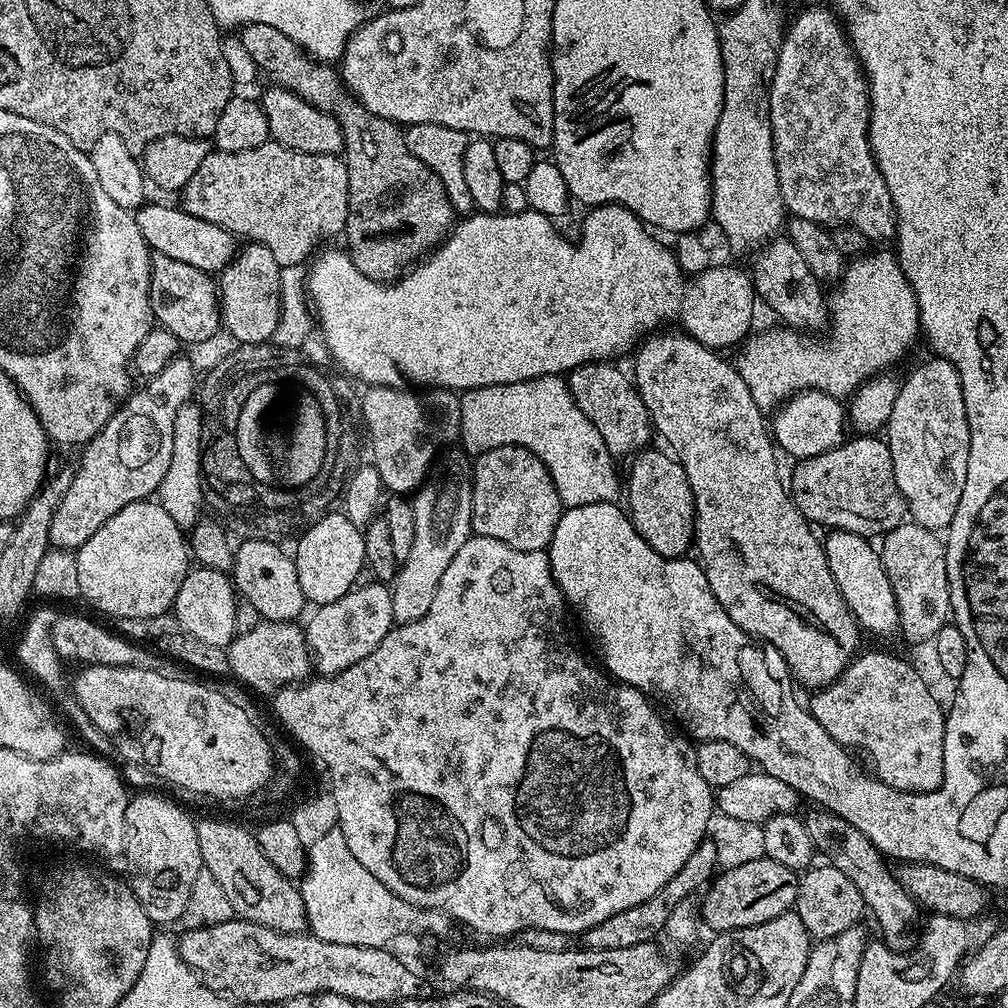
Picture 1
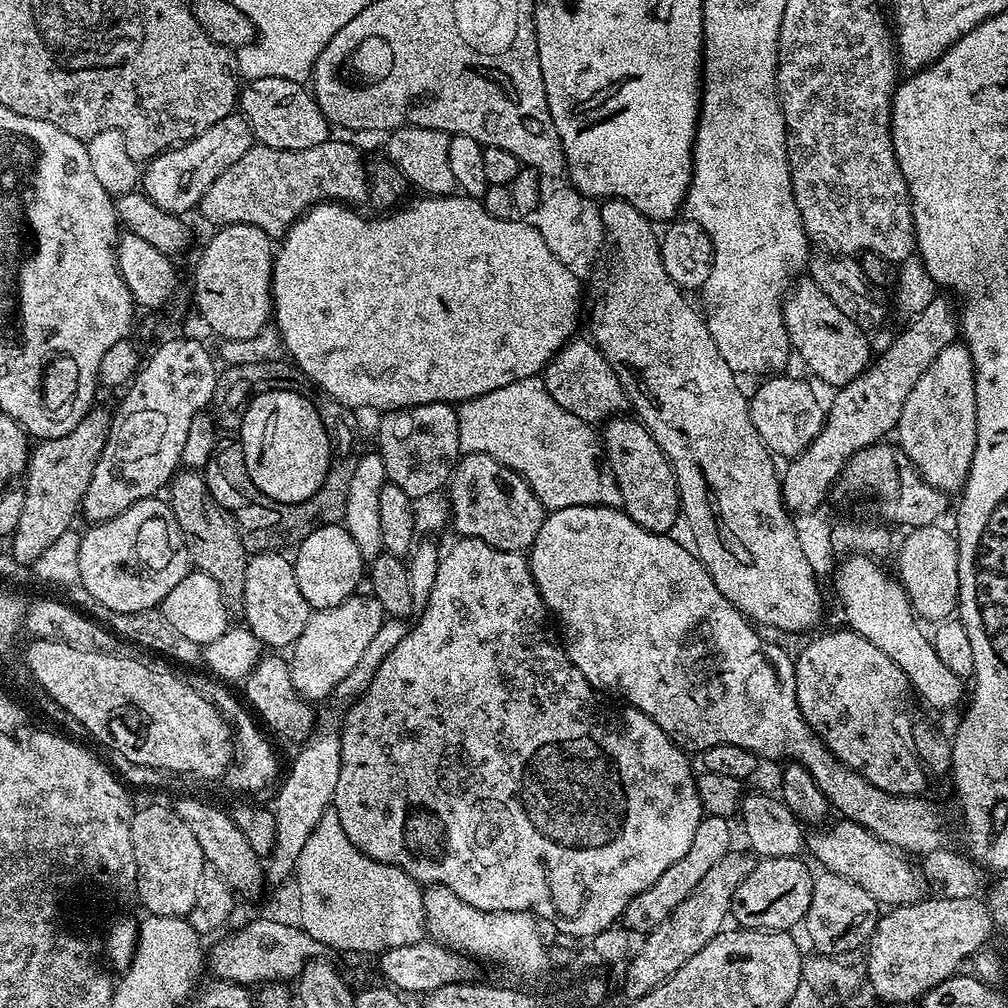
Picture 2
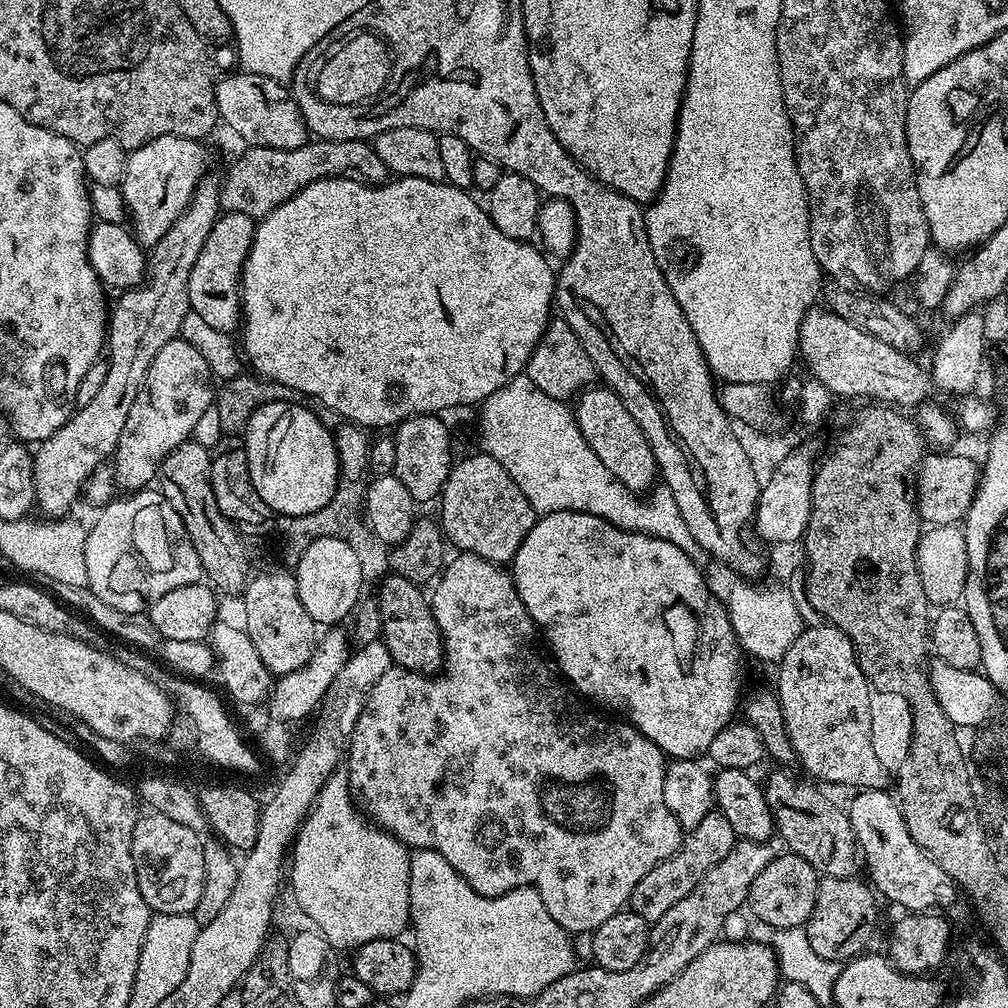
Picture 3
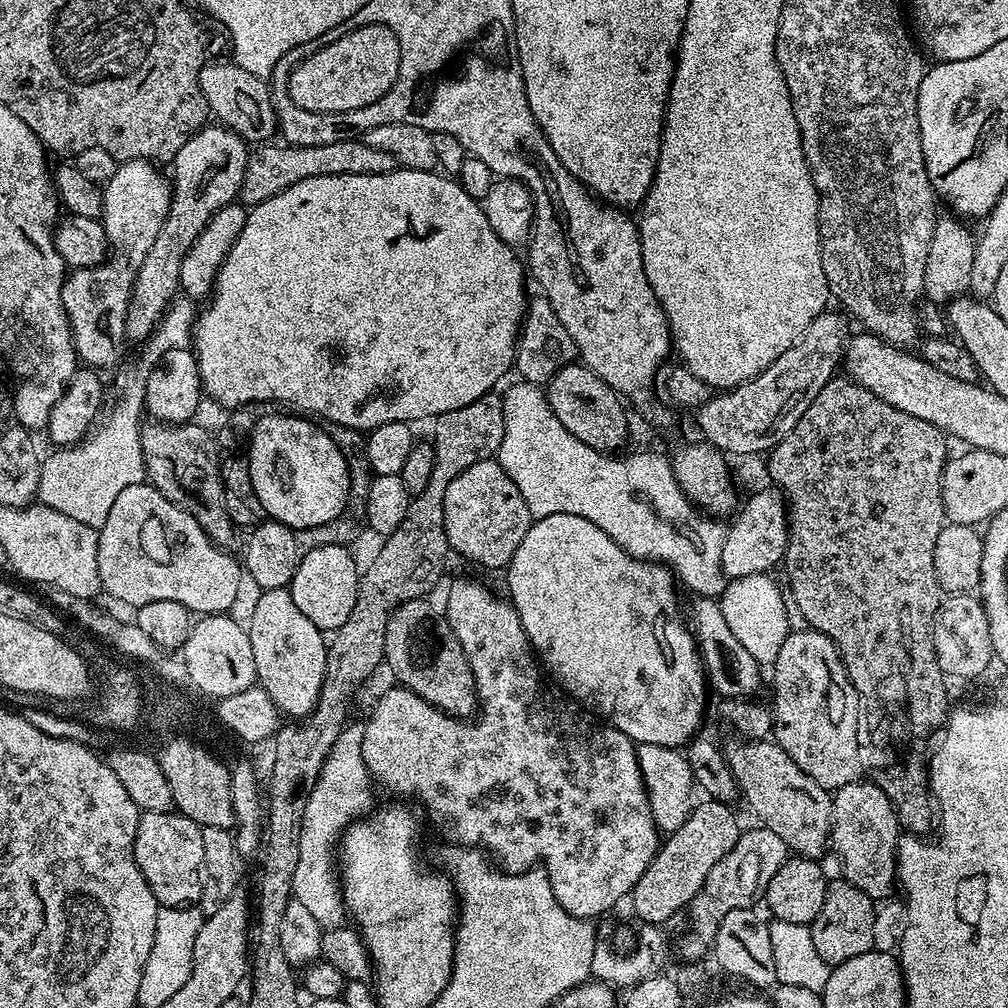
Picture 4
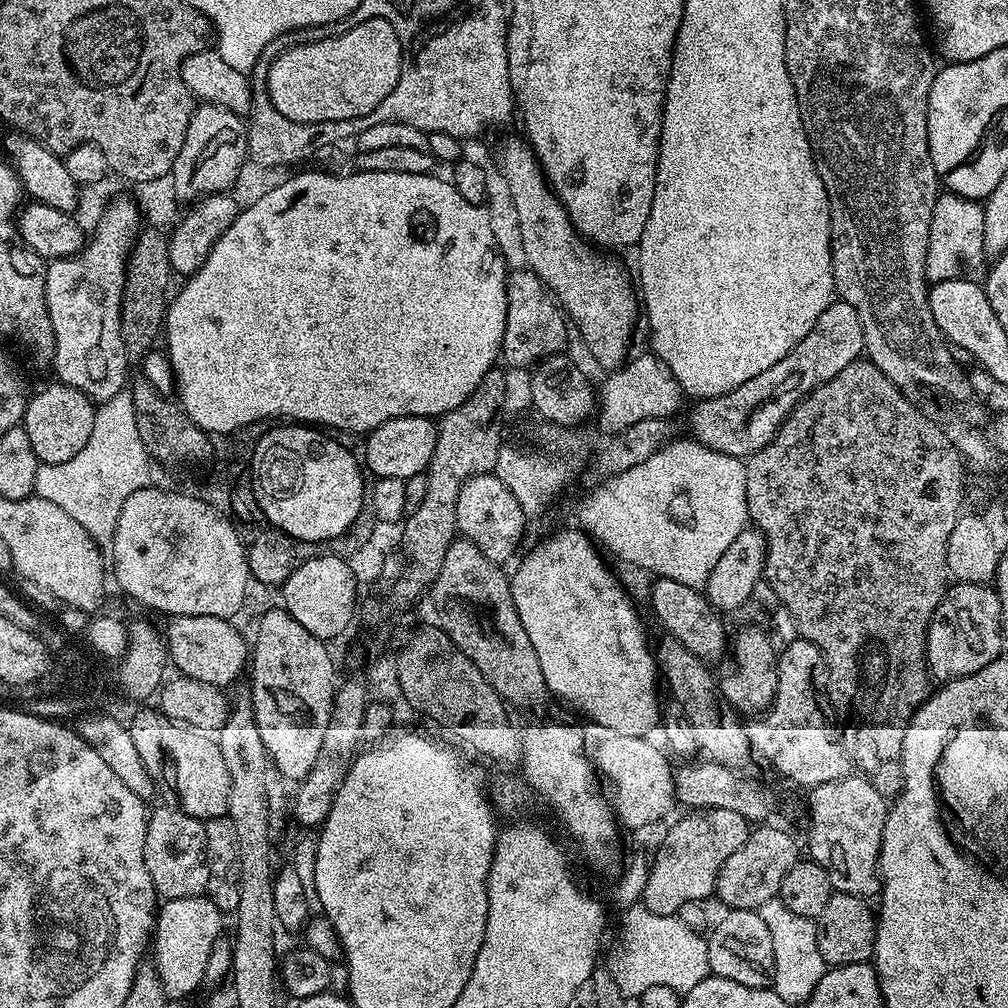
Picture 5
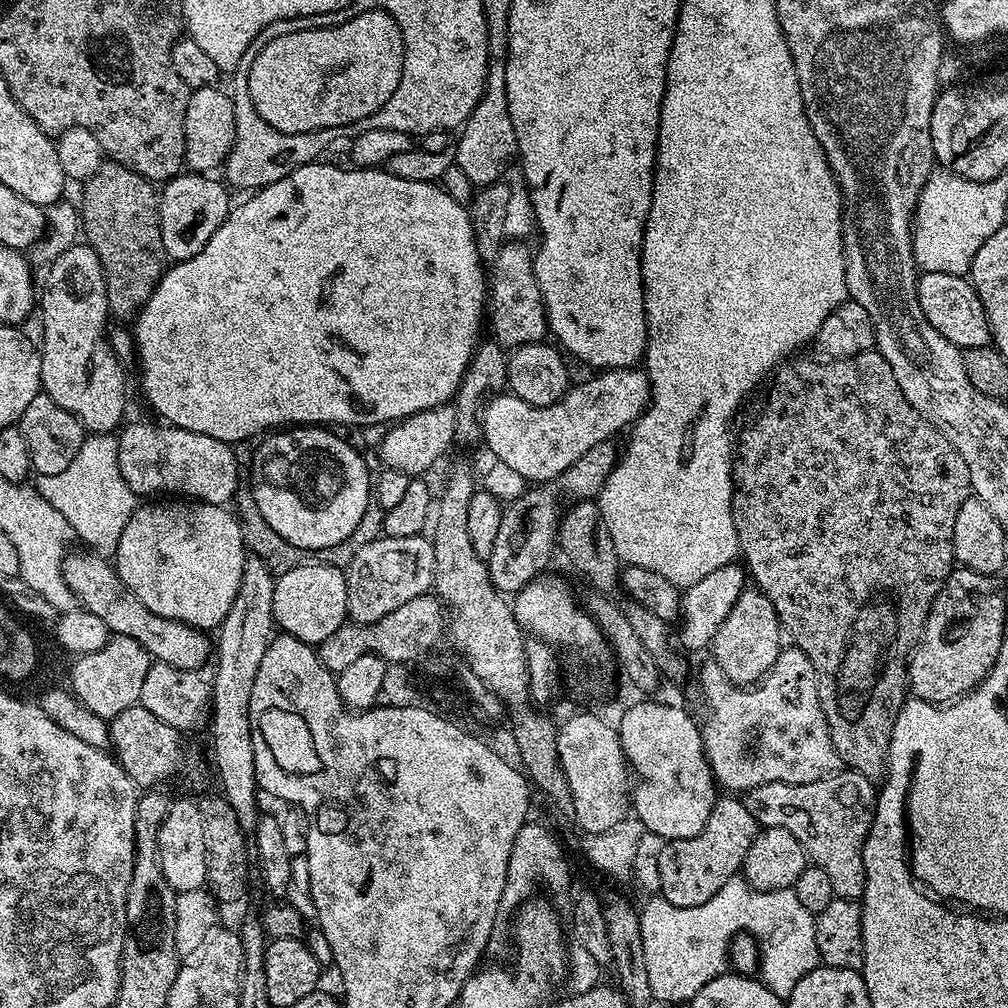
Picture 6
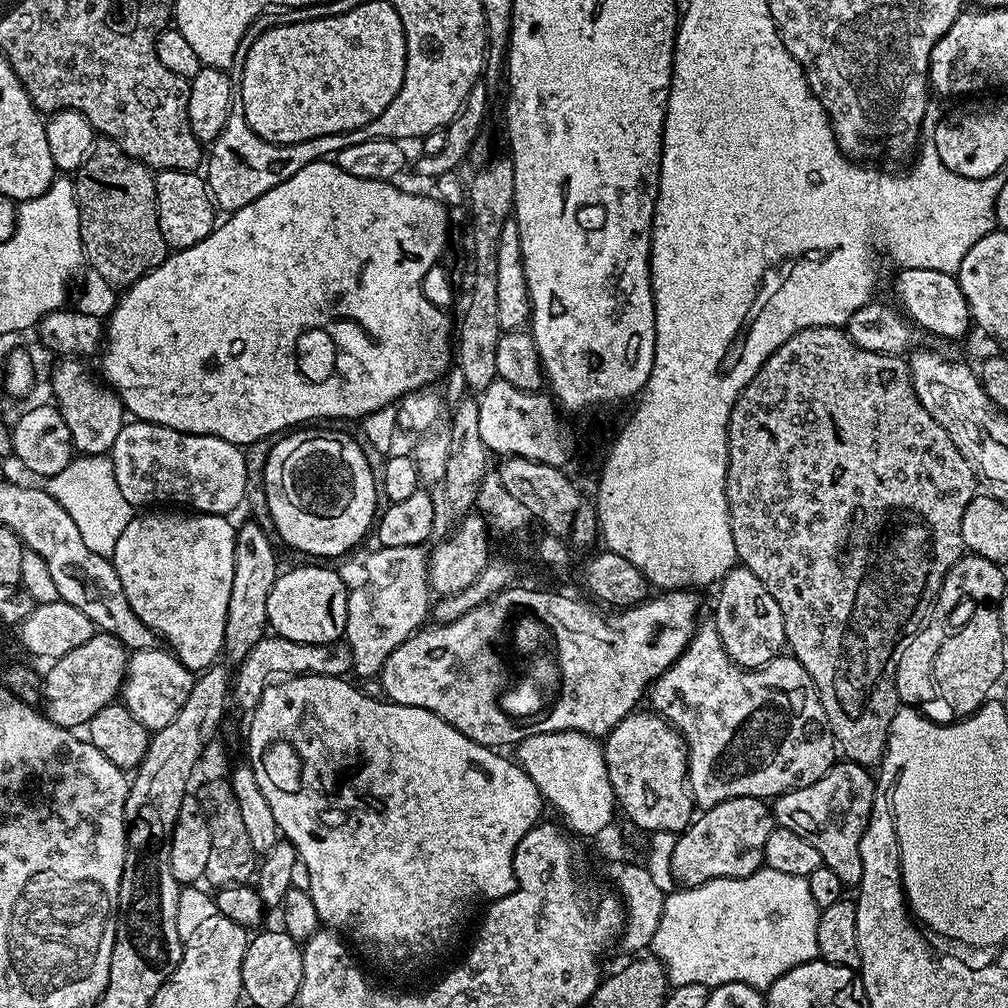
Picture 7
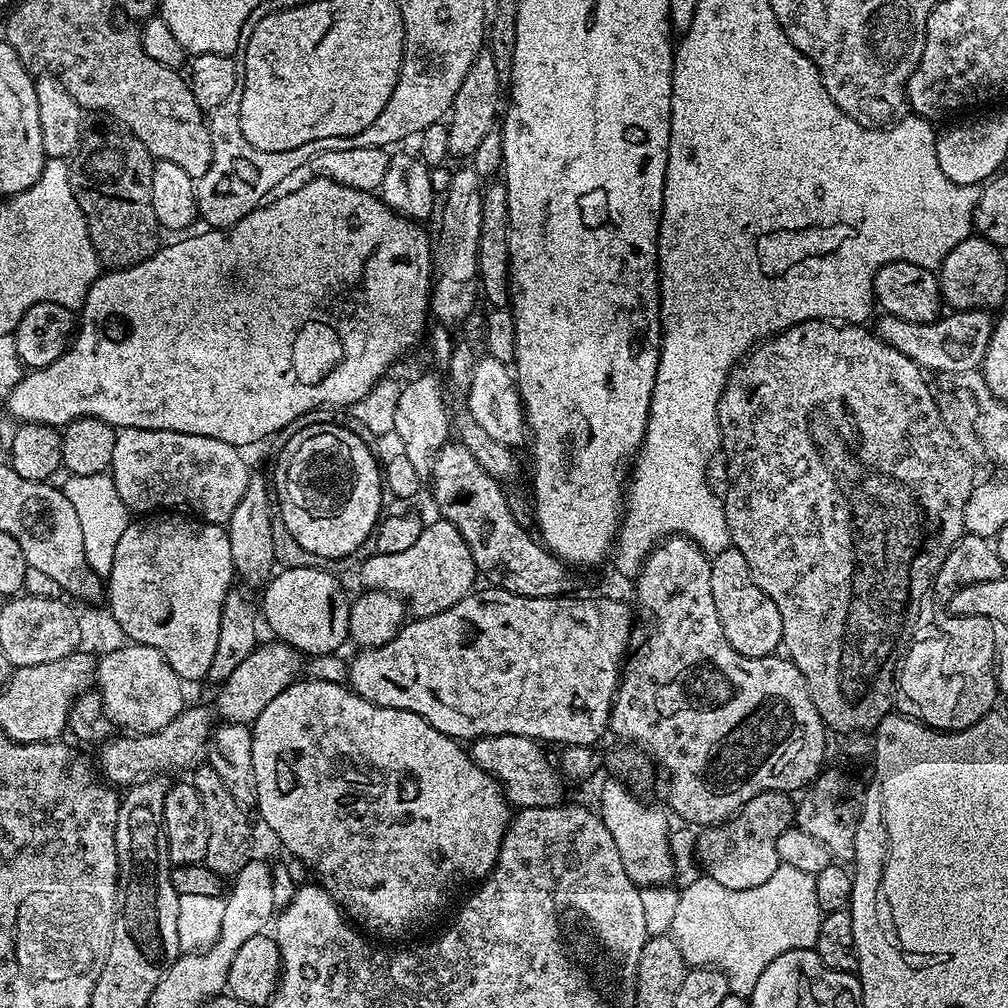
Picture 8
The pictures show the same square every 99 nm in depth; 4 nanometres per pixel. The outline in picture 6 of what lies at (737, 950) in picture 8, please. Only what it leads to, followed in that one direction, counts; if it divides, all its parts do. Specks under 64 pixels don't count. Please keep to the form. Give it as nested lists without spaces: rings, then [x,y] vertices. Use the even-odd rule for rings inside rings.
[[[733,878],[710,898],[710,902],[702,902],[702,906],[682,906],[675,908],[662,895],[649,895],[644,905],[639,905],[638,913],[641,924],[642,949],[646,958],[647,977],[650,982],[653,1001],[665,1000],[668,1004],[680,1004],[692,1000],[706,982],[722,975],[720,959],[729,955],[729,944],[733,937],[740,933],[748,933],[759,945],[760,961],[758,976],[764,985],[774,994],[786,998],[810,974],[810,970],[821,967],[816,941],[816,917],[802,902],[798,902],[798,894],[792,888],[779,888],[769,892],[759,892],[751,888],[747,880]]]

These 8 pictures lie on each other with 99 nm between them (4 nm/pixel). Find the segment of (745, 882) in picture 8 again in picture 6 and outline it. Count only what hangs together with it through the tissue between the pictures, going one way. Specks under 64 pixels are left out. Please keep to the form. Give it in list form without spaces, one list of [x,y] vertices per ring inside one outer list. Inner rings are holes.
[[[728,798],[732,800],[717,799],[712,807],[712,813],[708,821],[702,826],[694,838],[682,838],[681,840],[669,840],[658,856],[658,877],[661,878],[659,895],[666,898],[675,908],[682,906],[702,906],[702,902],[710,902],[726,882],[730,882],[743,869],[744,859],[754,842],[758,831],[758,825],[754,814],[746,810],[743,799]]]

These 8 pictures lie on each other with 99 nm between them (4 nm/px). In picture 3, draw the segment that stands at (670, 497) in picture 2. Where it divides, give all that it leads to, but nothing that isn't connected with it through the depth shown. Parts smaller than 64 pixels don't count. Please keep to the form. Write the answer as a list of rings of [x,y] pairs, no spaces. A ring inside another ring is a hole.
[[[589,386],[575,397],[578,430],[582,430],[582,438],[586,438],[590,450],[598,454],[602,466],[606,466],[606,470],[610,470],[622,486],[637,494],[647,493],[658,480],[654,450],[638,422],[634,422],[634,414],[626,410],[622,398],[618,398],[618,394],[607,386],[596,387]]]

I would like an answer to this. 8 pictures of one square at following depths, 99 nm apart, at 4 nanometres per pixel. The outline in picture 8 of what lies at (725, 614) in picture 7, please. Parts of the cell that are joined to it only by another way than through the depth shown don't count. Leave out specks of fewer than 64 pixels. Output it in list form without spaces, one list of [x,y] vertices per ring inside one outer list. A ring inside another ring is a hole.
[[[730,546],[715,553],[711,561],[710,594],[714,597],[714,607],[718,609],[718,622],[722,622],[726,642],[746,658],[773,655],[782,644],[782,614],[778,614],[778,606],[774,606],[758,582],[754,582],[742,550]]]

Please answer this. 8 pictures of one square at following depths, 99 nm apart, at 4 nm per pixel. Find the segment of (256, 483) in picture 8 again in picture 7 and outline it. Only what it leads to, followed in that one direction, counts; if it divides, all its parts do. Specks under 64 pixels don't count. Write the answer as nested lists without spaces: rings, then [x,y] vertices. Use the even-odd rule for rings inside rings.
[[[244,524],[236,528],[234,586],[230,586],[230,606],[226,614],[223,651],[223,655],[229,656],[234,662],[244,661],[252,647],[269,631],[266,598],[270,598],[270,590],[278,575],[276,552],[272,549],[273,537],[269,536],[264,533],[260,524]]]

